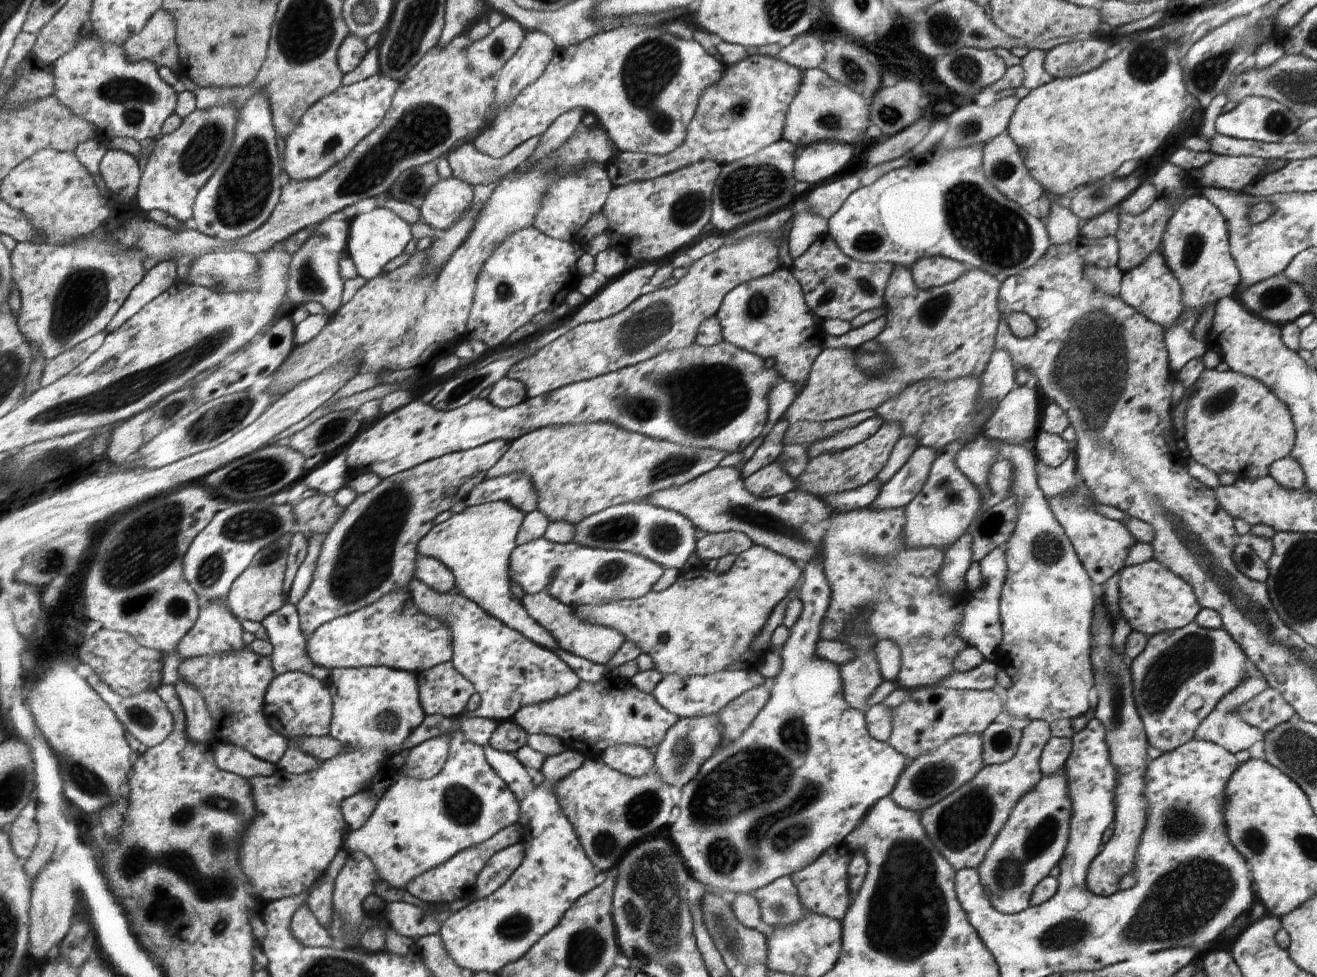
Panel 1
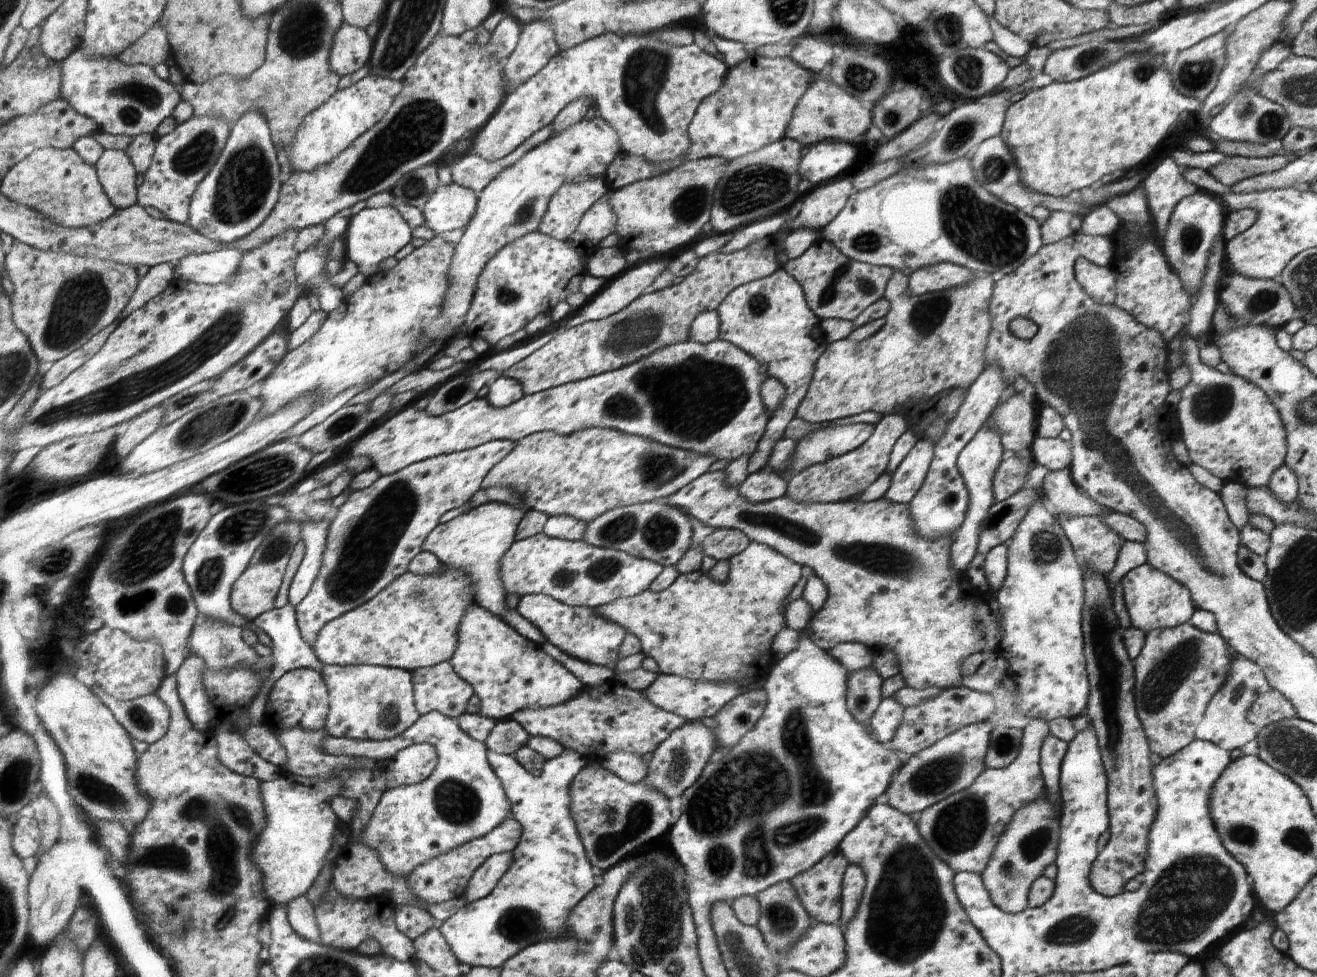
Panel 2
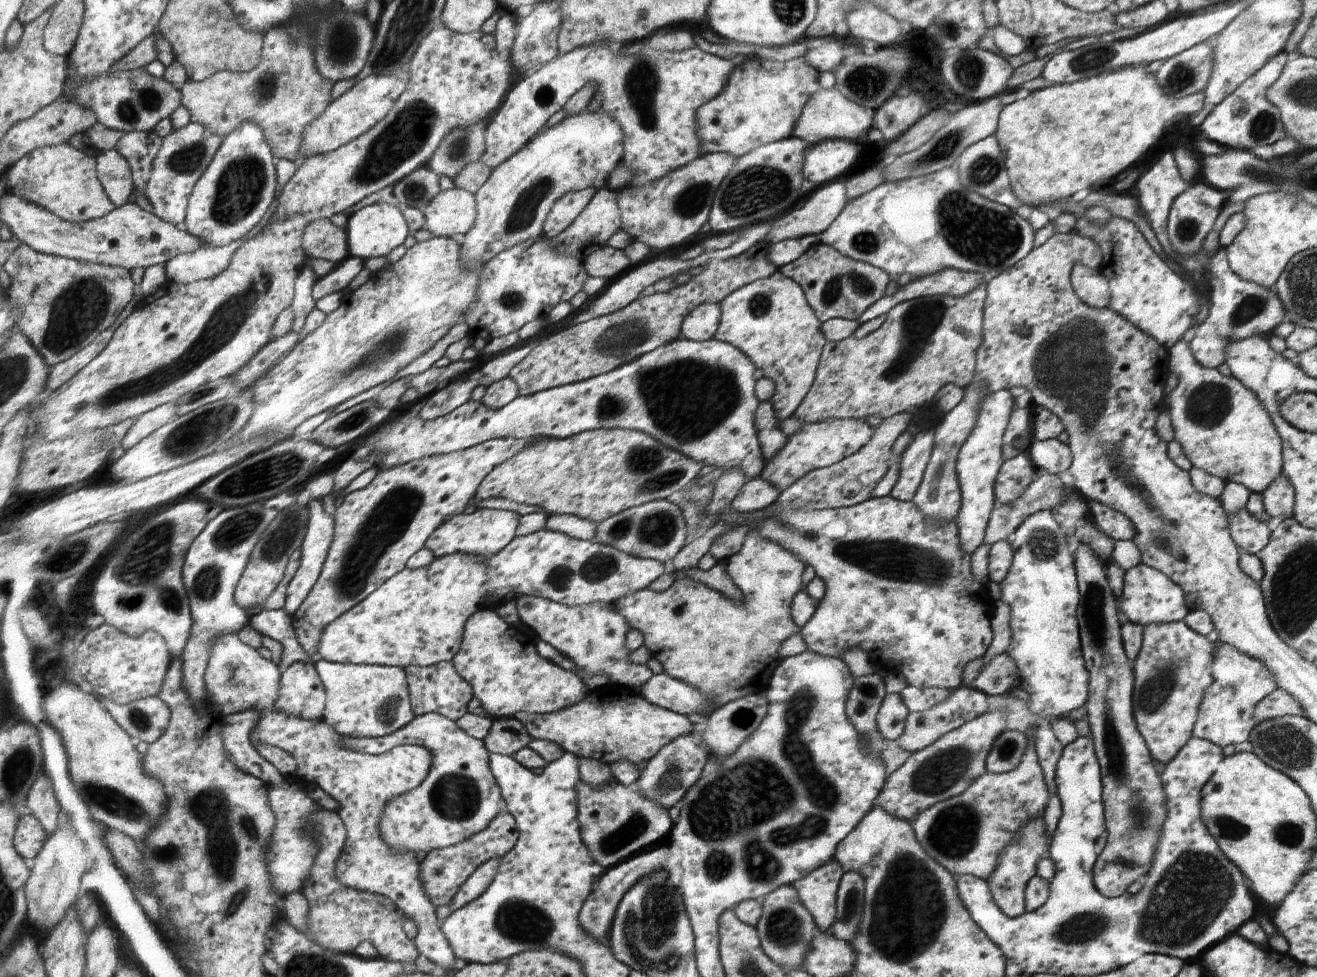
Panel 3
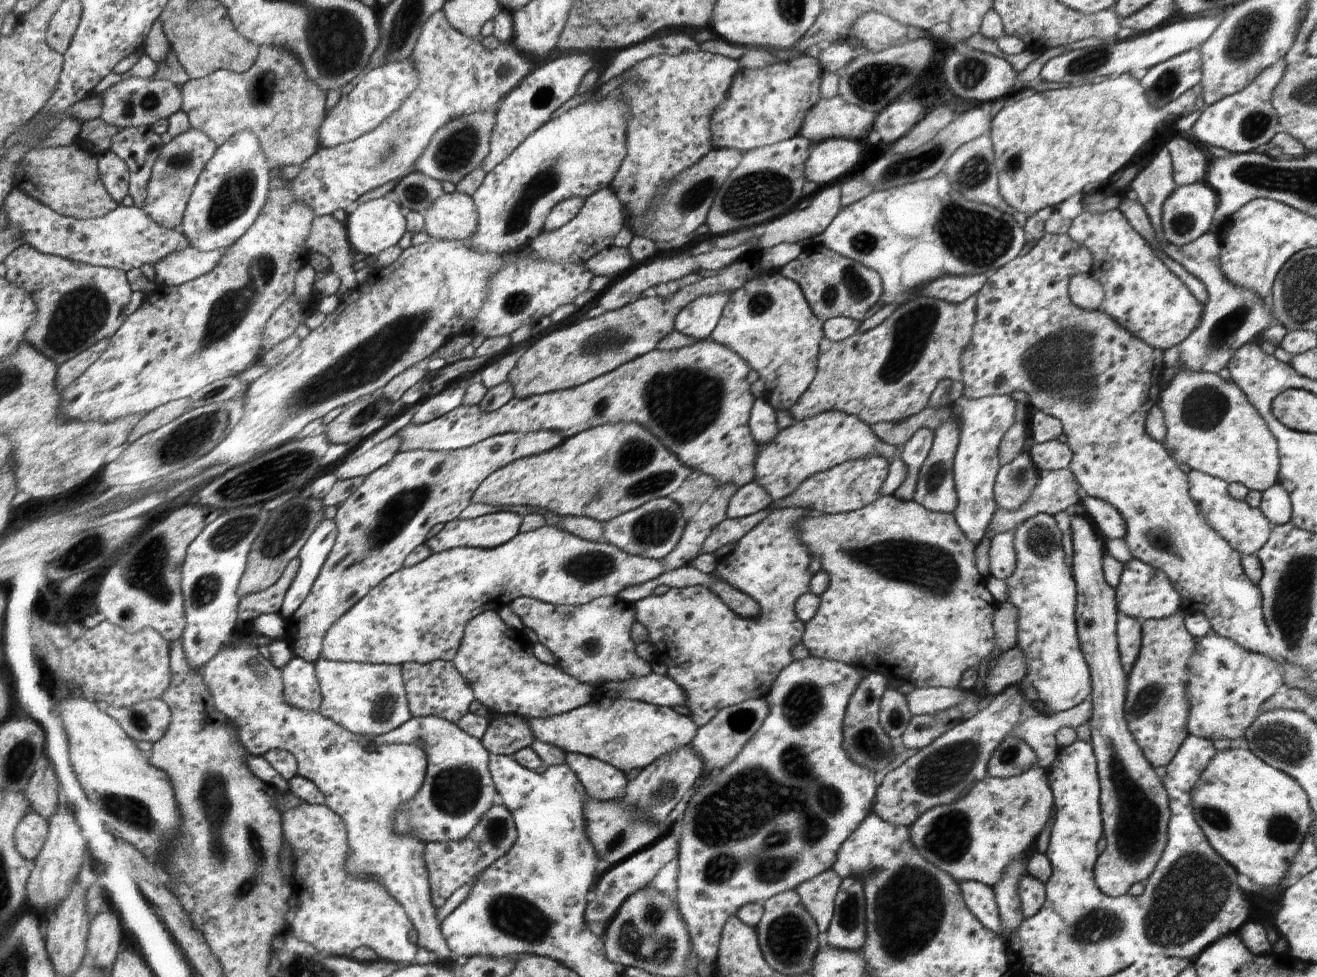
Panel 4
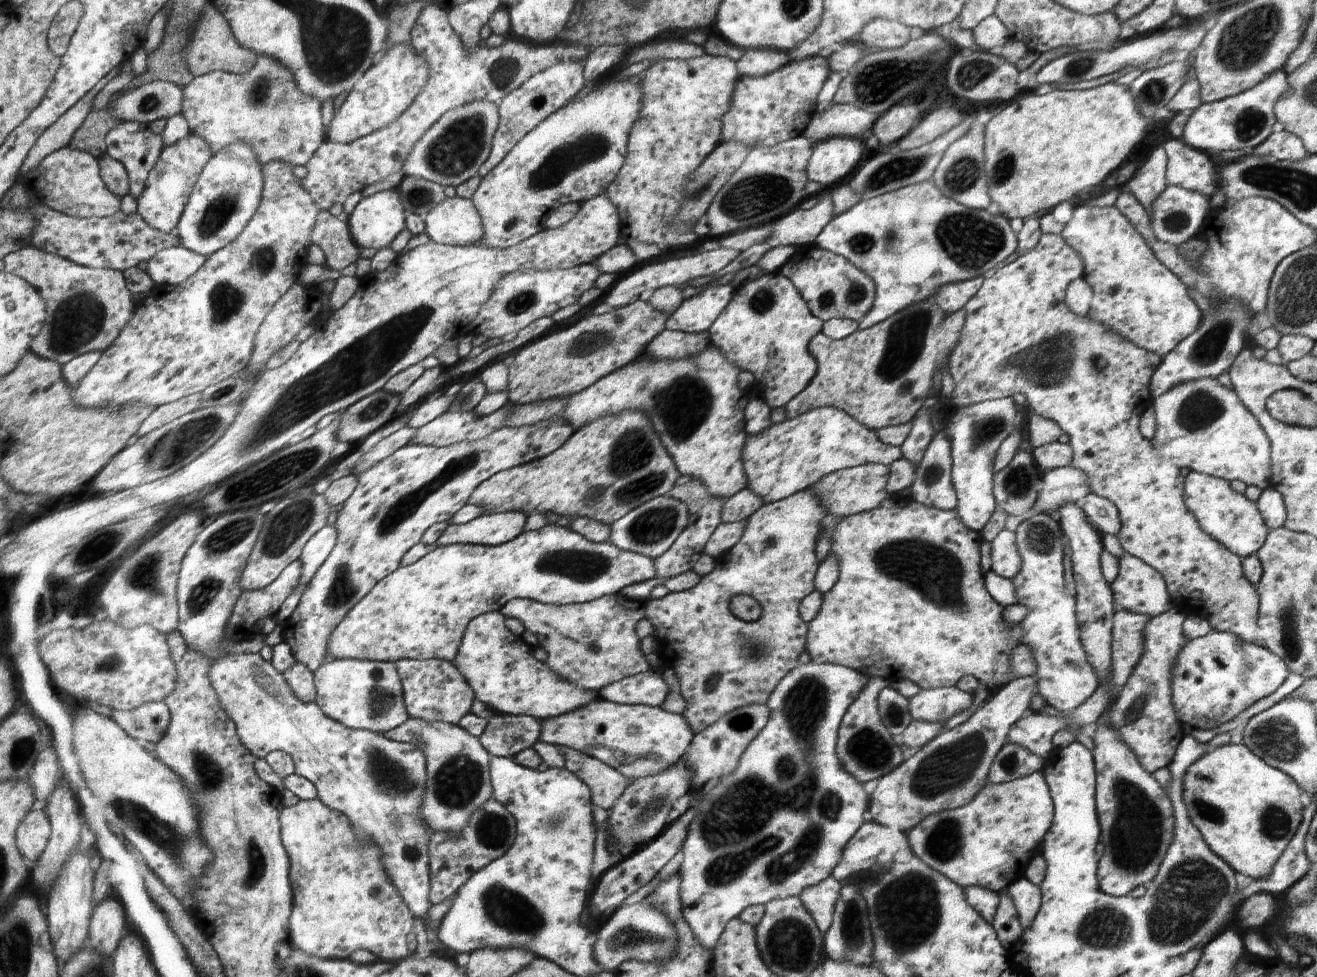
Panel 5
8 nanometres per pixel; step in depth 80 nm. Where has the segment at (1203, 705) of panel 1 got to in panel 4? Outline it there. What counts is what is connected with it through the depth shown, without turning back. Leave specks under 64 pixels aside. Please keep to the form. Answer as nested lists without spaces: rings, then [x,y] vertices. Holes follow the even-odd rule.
[[[1179,611],[1158,620],[1142,621],[1141,647],[1136,662],[1127,676],[1124,718],[1128,730],[1152,768],[1166,766],[1189,735],[1189,706],[1185,696],[1187,664],[1192,658],[1198,640],[1188,632],[1184,619],[1184,614]]]

